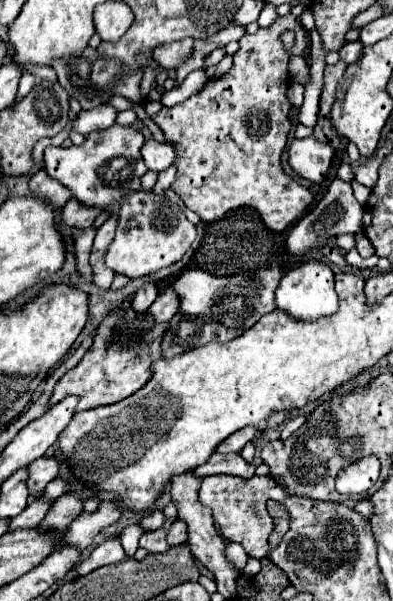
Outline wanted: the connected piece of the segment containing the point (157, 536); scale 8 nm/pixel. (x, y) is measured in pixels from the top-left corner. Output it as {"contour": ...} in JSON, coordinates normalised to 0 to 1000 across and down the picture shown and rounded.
{"contour":[[[417,880],[372,884],[372,887],[356,894],[356,910],[372,913],[377,920],[387,920],[387,923],[417,920],[417,917],[433,910],[433,907],[422,903],[422,884],[417,884]]]}

